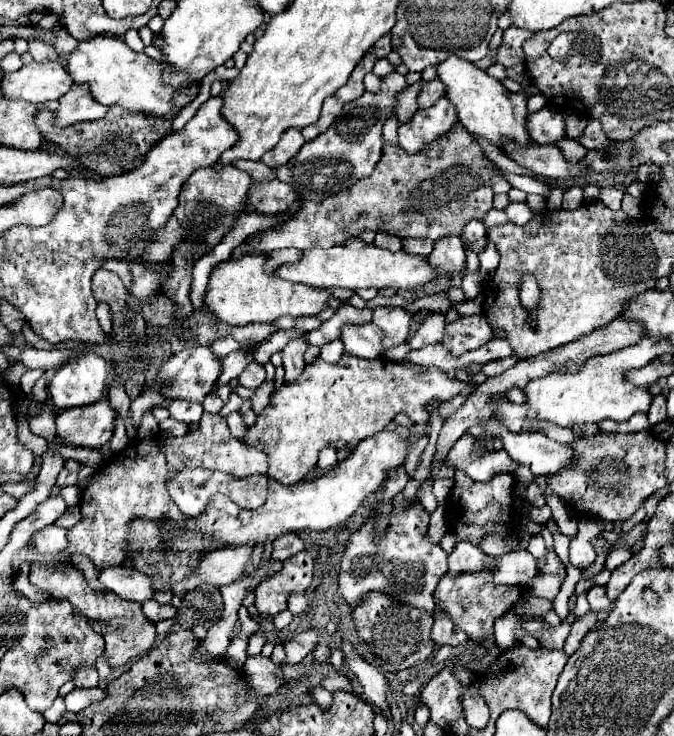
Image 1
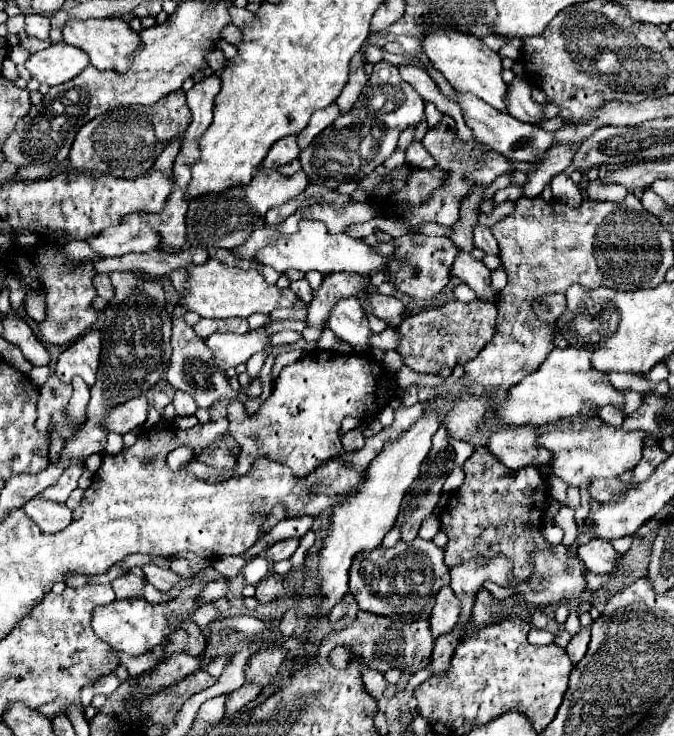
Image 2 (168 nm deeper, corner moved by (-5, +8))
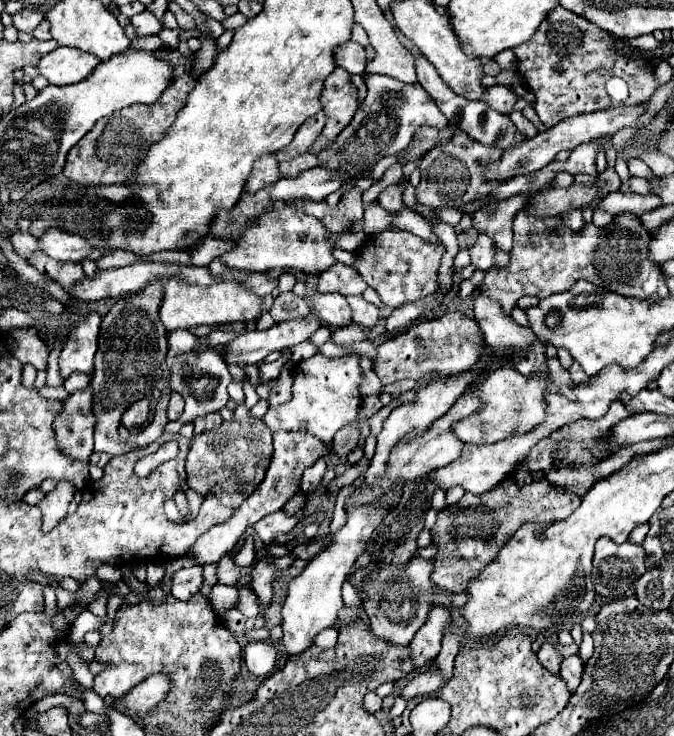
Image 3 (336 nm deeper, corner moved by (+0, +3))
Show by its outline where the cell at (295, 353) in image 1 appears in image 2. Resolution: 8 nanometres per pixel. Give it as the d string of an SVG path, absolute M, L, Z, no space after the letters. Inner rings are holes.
M346 272L326 274L308 306L308 324L324 328L328 314L336 306L338 298L356 296L358 292L364 292L368 284L370 284L370 276L354 276Z

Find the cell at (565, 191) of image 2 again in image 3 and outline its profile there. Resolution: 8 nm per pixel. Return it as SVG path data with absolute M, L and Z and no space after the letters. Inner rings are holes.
M571 209L571 211L563 213L561 217L563 217L565 225L567 225L569 229L573 229L573 231L577 231L577 229L583 227L583 217L581 217L581 211L579 211L579 209Z

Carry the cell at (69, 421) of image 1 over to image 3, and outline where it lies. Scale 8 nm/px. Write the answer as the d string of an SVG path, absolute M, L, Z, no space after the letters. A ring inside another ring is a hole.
M137 401L137 405L131 405L131 409L123 415L121 425L125 427L133 427L133 425L141 425L147 421L149 415L149 401Z

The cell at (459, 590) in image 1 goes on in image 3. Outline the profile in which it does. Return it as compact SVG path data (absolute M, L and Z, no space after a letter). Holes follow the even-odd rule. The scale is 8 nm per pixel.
M435 605L429 611L425 625L415 633L415 637L409 645L413 649L413 659L415 659L417 669L429 665L437 657L439 645L441 645L441 639L443 639L443 629L445 629L447 623L449 623L447 607Z

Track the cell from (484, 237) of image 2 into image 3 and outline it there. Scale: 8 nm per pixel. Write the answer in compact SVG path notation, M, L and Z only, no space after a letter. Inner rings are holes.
M479 235L475 245L469 249L469 255L471 255L471 265L487 271L493 267L495 261L495 243L491 241L491 237Z

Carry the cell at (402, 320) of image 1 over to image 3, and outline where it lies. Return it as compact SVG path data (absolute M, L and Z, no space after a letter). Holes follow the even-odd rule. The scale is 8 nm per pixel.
M347 297L347 303L353 311L353 323L359 323L367 329L371 329L373 325L377 325L379 321L379 307L367 303L363 297Z

